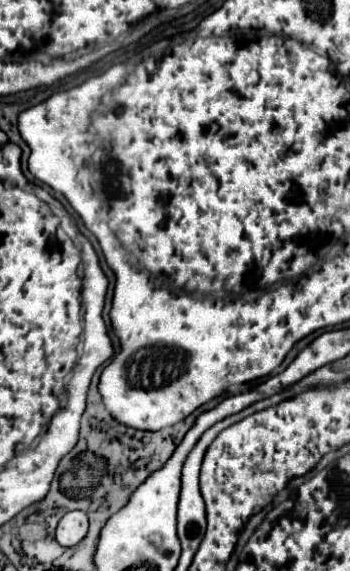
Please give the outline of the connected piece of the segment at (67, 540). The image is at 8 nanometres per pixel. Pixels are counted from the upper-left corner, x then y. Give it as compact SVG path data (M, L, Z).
M69 511L69 513L59 521L55 539L57 539L59 545L73 547L73 545L77 545L77 543L87 535L87 529L89 529L87 515L85 515L83 511Z

